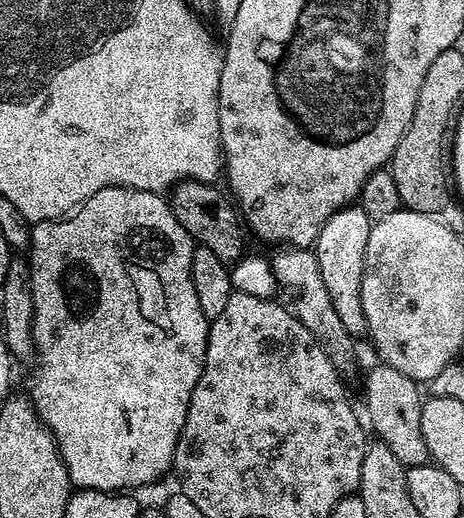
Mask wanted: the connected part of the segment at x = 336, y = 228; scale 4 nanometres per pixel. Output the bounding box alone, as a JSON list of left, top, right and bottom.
[315,204,373,336]

